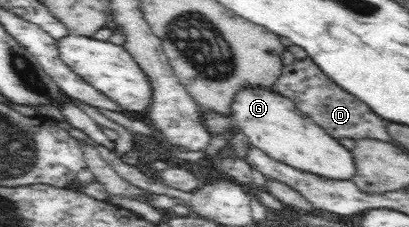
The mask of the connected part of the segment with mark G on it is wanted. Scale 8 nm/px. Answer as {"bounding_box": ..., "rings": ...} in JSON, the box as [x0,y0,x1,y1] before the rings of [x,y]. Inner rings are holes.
{"bounding_box":[230,87,356,180],"rings":[[[245,87],[230,102],[233,124],[243,132],[259,150],[272,159],[303,172],[325,176],[326,179],[350,180],[356,174],[353,156],[312,118],[298,110],[290,98],[285,98],[271,88]]]}

